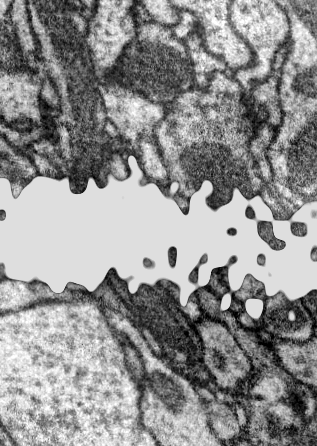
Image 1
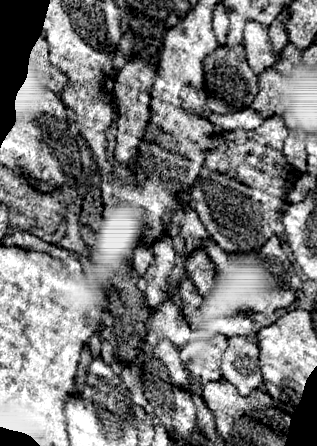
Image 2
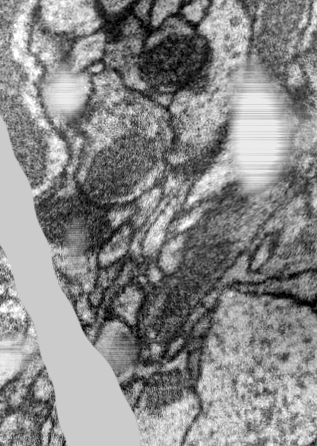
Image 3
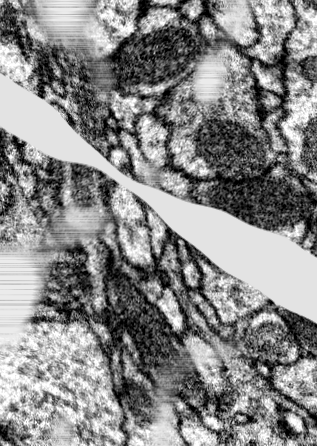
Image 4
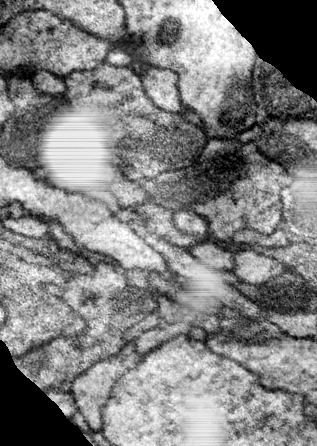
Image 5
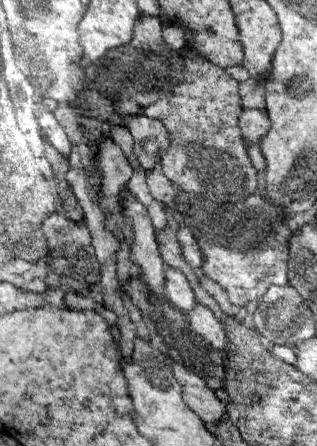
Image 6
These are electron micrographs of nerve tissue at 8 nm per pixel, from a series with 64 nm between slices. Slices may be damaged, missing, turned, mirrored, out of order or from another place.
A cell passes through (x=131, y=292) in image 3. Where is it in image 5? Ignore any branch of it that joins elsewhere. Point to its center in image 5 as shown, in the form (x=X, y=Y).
(x=211, y=253)

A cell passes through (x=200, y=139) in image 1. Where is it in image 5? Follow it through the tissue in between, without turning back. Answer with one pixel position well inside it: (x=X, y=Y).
(x=111, y=107)

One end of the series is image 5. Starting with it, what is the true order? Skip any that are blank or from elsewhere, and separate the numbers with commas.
5, 6, 4, 1, 3, 2

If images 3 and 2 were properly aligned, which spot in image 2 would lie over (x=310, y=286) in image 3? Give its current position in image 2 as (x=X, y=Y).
(x=4, y=230)

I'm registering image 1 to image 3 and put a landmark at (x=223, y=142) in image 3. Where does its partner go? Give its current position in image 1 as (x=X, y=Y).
(x=117, y=152)

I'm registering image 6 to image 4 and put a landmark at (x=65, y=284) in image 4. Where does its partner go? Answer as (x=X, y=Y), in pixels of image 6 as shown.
(x=76, y=267)

